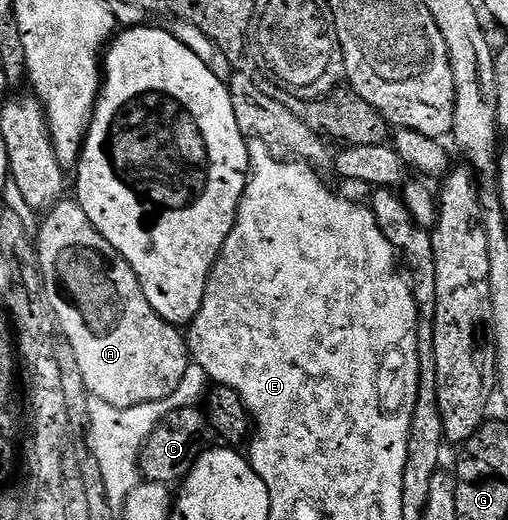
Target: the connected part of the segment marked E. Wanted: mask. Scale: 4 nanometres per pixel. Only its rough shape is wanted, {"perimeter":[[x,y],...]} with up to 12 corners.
{"perimeter":[[248,139],[185,334],[249,461],[407,460],[419,305],[368,205]]}

